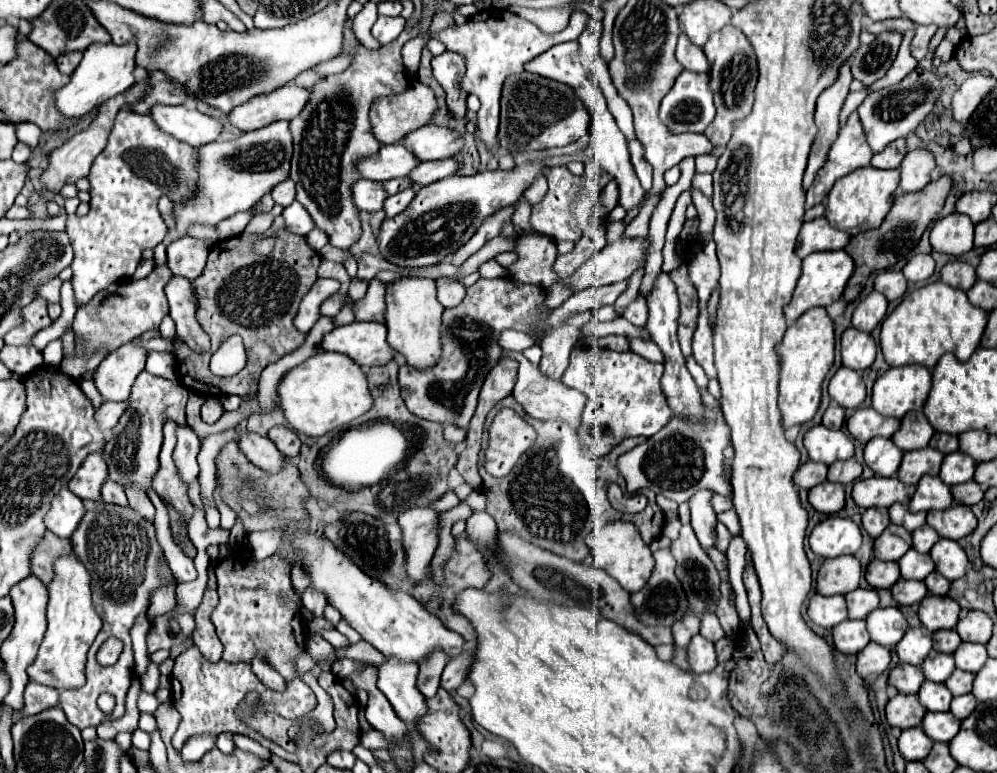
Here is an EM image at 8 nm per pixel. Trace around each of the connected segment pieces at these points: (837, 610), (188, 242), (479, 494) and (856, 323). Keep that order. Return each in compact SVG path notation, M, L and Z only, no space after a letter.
M814 594L808 606L808 616L814 624L824 628L834 628L848 618L844 596L820 596Z
M184 236L168 246L168 268L172 274L194 280L202 274L208 252L210 244L206 240Z
M473 490L470 496L466 499L466 503L473 511L481 511L486 507L486 496L482 491Z
M872 290L860 304L856 306L852 314L852 326L860 328L864 332L872 332L886 316L888 312L888 300L880 292Z

